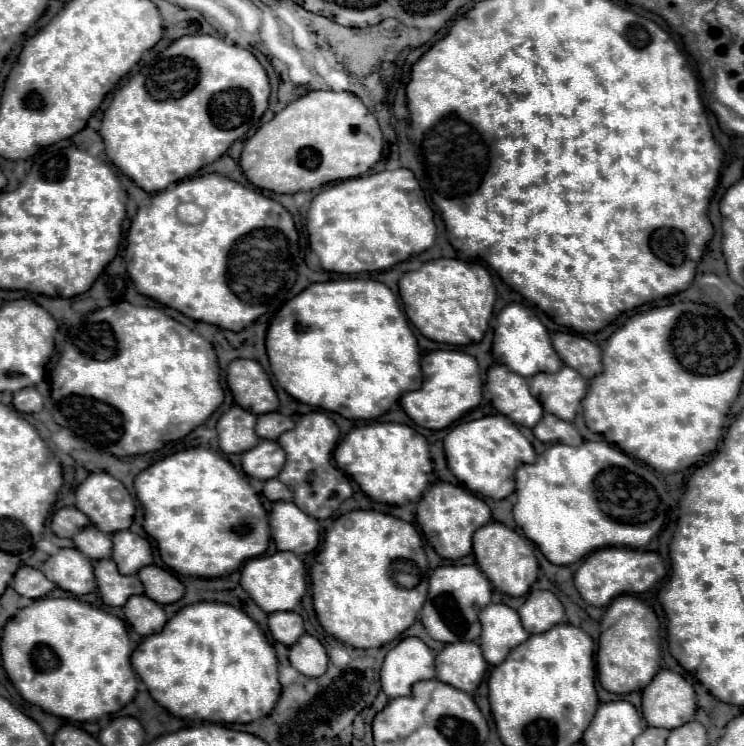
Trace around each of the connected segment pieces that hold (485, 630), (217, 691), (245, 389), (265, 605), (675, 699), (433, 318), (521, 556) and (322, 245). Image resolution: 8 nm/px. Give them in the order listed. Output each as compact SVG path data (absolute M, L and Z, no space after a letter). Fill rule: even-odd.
M490 604L478 612L478 618L482 624L480 648L492 666L504 662L508 652L528 638L518 612L506 604Z
M220 602L182 608L158 634L146 636L130 660L150 696L178 718L248 724L270 714L282 690L276 652L258 624L242 610ZM202 654L210 654L210 662L202 662Z
M234 360L228 366L228 386L234 400L252 414L268 414L278 410L278 396L268 374L256 360Z
M276 552L272 556L250 558L250 562L246 562L242 568L240 586L266 614L278 610L294 610L306 592L306 568L294 552Z
M664 668L642 692L642 716L648 726L678 728L694 718L696 696L684 676Z
M452 258L430 260L422 264L422 268L406 272L400 278L398 288L406 316L422 336L434 342L464 346L470 342L480 342L488 330L488 306L492 316L496 288L488 270L480 264Z
M488 522L486 526L476 530L473 535L473 554L480 570L490 578L494 588L508 596L524 596L536 582L538 560L532 542L500 522Z
M406 168L342 180L324 185L319 191L308 210L306 230L310 248L314 248L324 270L338 274L386 270L414 254L422 254L436 240L434 212L418 180Z

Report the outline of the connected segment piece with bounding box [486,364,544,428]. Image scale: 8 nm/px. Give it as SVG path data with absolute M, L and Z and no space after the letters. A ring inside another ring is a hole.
M494 364L486 376L486 388L492 394L492 406L500 414L528 428L534 428L540 422L544 410L530 394L526 378L520 374L514 374L502 364Z

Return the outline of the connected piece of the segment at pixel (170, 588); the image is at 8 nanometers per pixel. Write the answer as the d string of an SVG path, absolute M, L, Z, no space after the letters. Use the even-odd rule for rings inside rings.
M154 564L144 566L138 572L138 578L144 584L144 594L158 604L172 604L184 596L182 582L168 570L158 568Z

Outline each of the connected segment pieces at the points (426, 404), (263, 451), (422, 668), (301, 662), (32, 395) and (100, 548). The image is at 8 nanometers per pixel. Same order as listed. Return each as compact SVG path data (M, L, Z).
M434 350L422 356L422 388L402 394L400 404L404 412L422 428L442 430L454 424L458 418L474 410L482 400L480 368L474 356L460 350Z
M260 440L258 446L242 454L242 471L256 480L270 480L276 478L286 462L284 450L278 446L278 442Z
M418 638L400 640L384 658L380 684L388 698L410 696L414 682L434 678L434 652Z
M304 634L292 648L290 648L290 664L300 670L304 676L316 678L326 672L328 656L324 646L310 634Z
M26 388L26 390L18 390L14 394L14 400L12 400L12 406L18 410L18 412L26 412L26 414L32 414L32 412L40 412L42 406L44 406L44 398L40 396L40 392L36 388Z
M86 526L84 530L80 530L74 538L72 538L74 546L78 550L82 550L82 554L86 554L92 560L100 560L100 558L110 558L112 554L112 538L110 534L102 534L102 530L98 530L96 526Z

